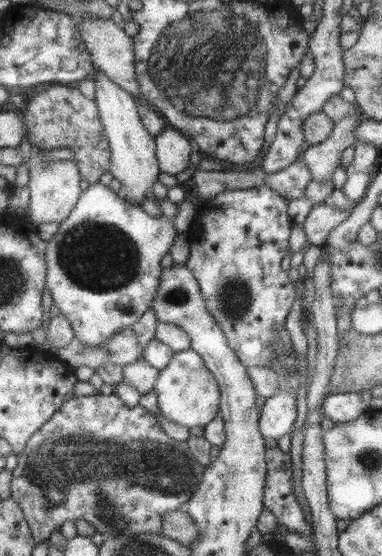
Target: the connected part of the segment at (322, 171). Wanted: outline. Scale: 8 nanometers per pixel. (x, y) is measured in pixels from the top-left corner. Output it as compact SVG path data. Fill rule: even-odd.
M353 106L349 116L334 123L331 134L323 142L302 148L300 158L309 169L312 180L328 180L332 184L333 170L340 165L343 150L356 142L354 128L359 120L362 120L362 116Z

